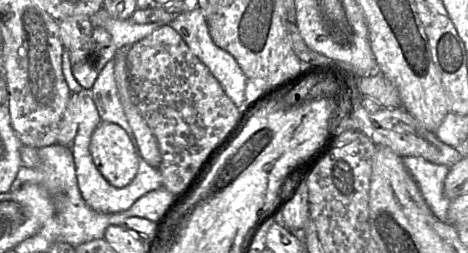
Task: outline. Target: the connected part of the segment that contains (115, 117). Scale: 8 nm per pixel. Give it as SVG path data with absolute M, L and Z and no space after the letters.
M114 59L108 61L100 72L91 89L91 96L101 121L121 126L133 142L136 137L119 98L114 76Z

